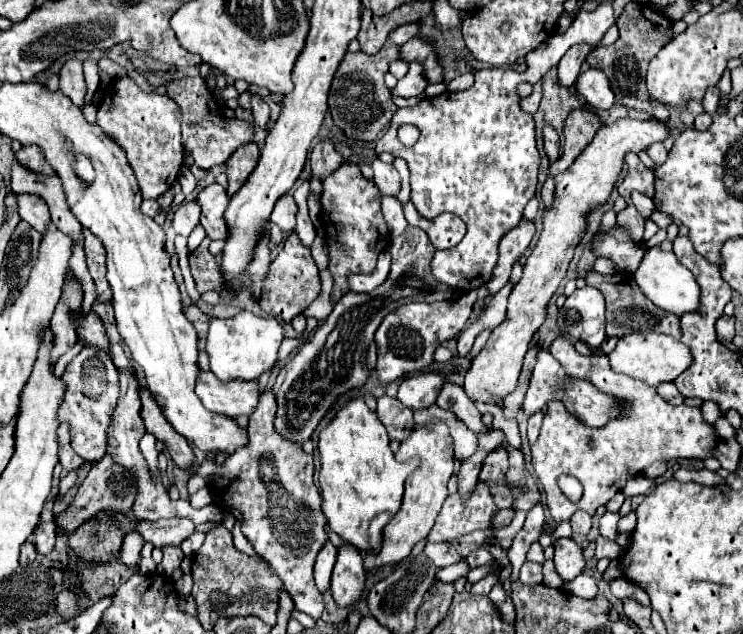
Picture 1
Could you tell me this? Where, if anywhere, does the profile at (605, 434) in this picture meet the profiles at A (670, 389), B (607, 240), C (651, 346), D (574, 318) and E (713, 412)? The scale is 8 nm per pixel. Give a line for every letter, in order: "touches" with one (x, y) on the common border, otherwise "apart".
A: touches (665, 399)
B: apart
C: touches (628, 375)
D: touches (569, 337)
E: touches (704, 418)

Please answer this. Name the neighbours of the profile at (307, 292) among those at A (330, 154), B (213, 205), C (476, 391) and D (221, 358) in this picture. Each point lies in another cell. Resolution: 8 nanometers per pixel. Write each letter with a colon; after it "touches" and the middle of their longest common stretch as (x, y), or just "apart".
A: apart
B: apart
C: apart
D: touches (273, 316)

